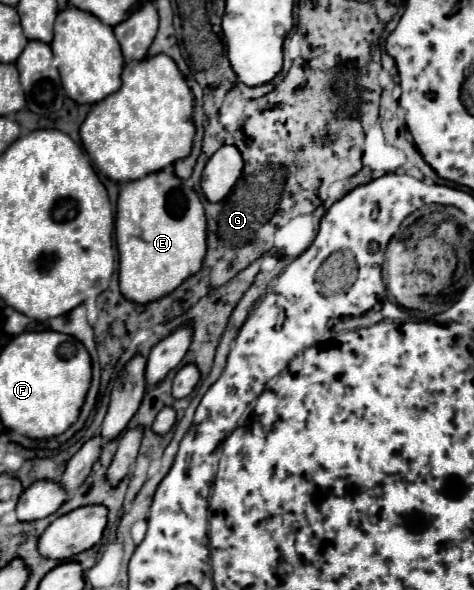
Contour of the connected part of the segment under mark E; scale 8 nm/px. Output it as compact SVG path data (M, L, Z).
M170 170L122 184L116 206L120 290L138 304L158 300L196 274L206 254L206 218L198 194Z

